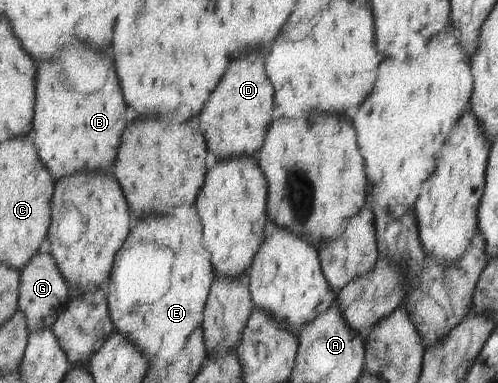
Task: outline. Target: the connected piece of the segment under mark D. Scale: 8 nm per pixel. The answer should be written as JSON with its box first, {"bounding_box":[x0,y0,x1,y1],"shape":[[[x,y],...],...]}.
{"bounding_box":[199,49,275,157],"shape":[[[253,49],[231,65],[231,71],[227,71],[227,77],[223,77],[219,84],[219,91],[215,91],[211,103],[207,103],[207,111],[199,115],[199,129],[207,135],[209,149],[215,149],[217,157],[255,156],[267,141],[265,133],[271,123],[273,105],[275,89],[265,73],[265,59],[261,51]]]}

